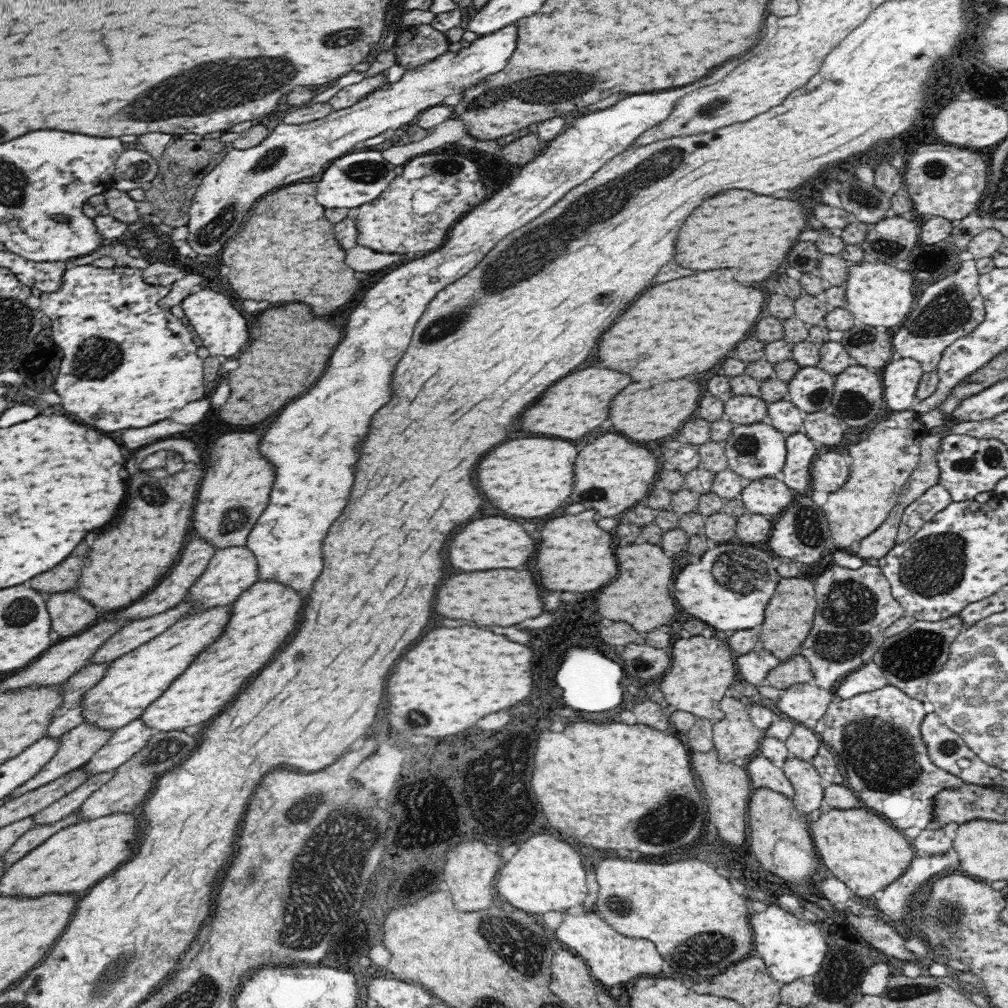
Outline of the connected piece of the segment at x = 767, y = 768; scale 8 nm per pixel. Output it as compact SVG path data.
M757 755L747 764L746 772L752 782L752 787L764 786L776 792L784 793L792 800L794 787L785 775L783 769L778 768L773 762L762 755Z

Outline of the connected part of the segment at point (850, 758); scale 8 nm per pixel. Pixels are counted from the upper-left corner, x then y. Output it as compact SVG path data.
M887 684L884 688L862 692L852 698L832 700L813 729L822 743L828 742L832 754L842 762L848 774L848 786L858 798L862 798L867 809L901 830L912 827L926 829L936 821L936 795L940 791L959 789L966 784L960 776L932 762L920 730L924 714L920 701L908 696L901 688Z

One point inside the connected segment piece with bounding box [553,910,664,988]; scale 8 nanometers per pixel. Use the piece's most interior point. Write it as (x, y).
(613, 958)

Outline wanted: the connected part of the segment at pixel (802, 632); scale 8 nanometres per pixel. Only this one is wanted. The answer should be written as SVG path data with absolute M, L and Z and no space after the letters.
M799 576L780 578L772 598L768 601L761 624L759 640L762 642L763 648L779 658L780 661L798 653L800 644L806 640L812 630L816 606L814 582Z

